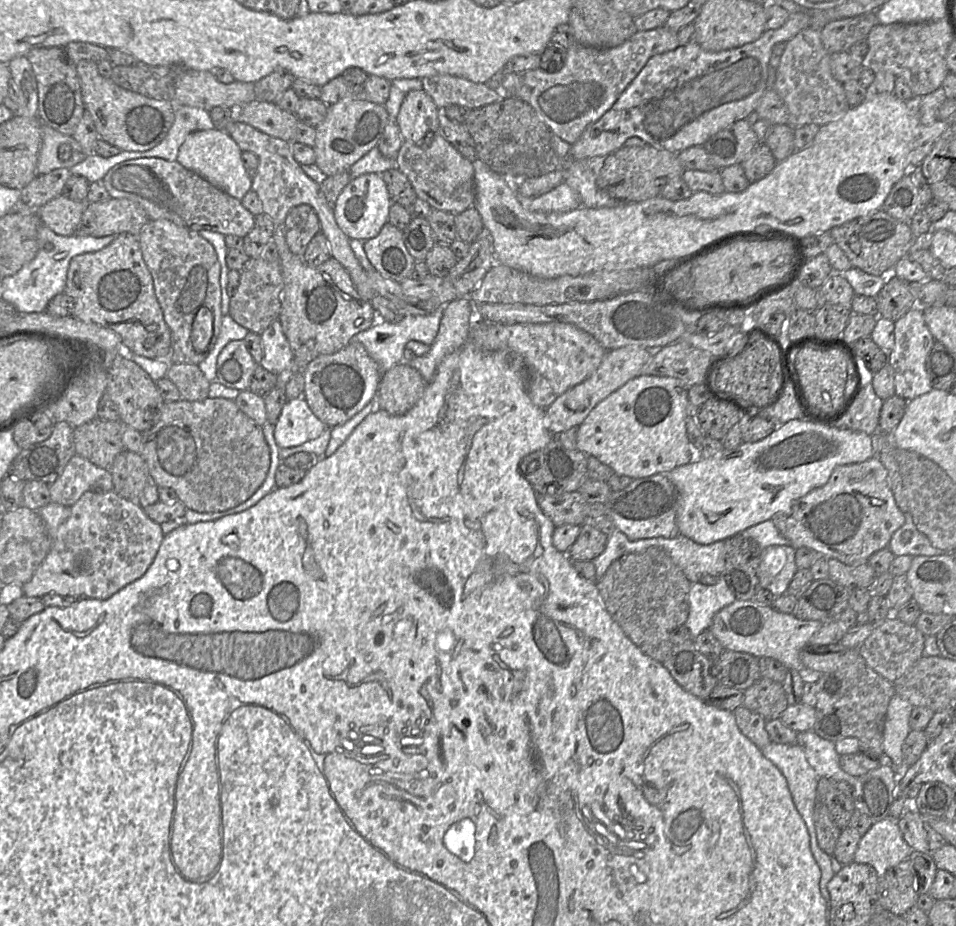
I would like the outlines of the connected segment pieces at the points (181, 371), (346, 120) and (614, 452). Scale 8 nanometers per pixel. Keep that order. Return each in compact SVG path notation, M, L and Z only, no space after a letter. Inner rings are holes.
M171 363L166 377L177 386L182 399L197 401L209 397L211 382L196 364Z
M363 96L328 105L325 118L315 128L314 166L323 176L349 172L352 165L377 147L389 121L390 117L385 106L373 103Z
M639 375L614 391L588 414L577 429L576 449L585 455L594 456L609 466L616 475L640 479L655 474L667 474L696 458L689 442L686 423L691 414L688 401L688 386L679 379L652 375Z

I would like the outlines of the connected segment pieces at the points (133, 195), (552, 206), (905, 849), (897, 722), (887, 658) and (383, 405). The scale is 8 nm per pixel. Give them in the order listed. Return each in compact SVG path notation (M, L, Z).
M156 157L126 160L112 167L101 181L111 197L127 198L136 202L152 220L168 219L177 225L197 232L208 230L240 237L245 237L254 226L255 216L243 206L241 200L216 188L197 173L182 166L178 161L167 161Z
M566 183L533 200L525 200L526 207L534 212L565 213L581 207L579 196Z
M887 817L874 822L861 836L854 854L854 862L869 864L880 879L886 871L905 859L909 859L913 850L905 841L898 826L898 820Z
M895 694L888 705L883 733L883 750L891 760L891 765L897 767L898 775L902 768L902 746L911 731L909 720L913 706Z
M891 615L874 628L858 651L870 668L889 682L894 683L923 657L925 638L926 636L915 625L905 624Z
M398 363L381 376L377 388L380 409L391 415L404 415L419 401L427 382L407 363Z

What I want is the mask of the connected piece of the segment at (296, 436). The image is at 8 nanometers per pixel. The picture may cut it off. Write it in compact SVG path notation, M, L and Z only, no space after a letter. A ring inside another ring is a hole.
M295 398L288 400L283 406L278 421L274 426L274 437L280 448L295 447L318 438L326 430L326 427L314 415L304 398Z

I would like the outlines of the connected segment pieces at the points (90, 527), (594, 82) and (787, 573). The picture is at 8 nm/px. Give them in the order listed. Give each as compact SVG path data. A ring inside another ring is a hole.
M88 490L70 508L71 514L59 526L45 559L31 579L22 585L23 595L41 598L48 593L56 593L77 599L106 599L147 571L165 534L161 525L149 518L139 503L121 497L114 490L106 493Z
M660 26L636 31L619 46L600 49L574 43L566 51L566 61L556 73L540 68L522 73L523 85L518 99L528 103L537 116L568 144L574 144L584 130L608 111L621 93L654 55L679 46L677 32Z
M791 545L770 546L761 550L759 582L775 596L787 593L789 584L798 570L796 549Z

